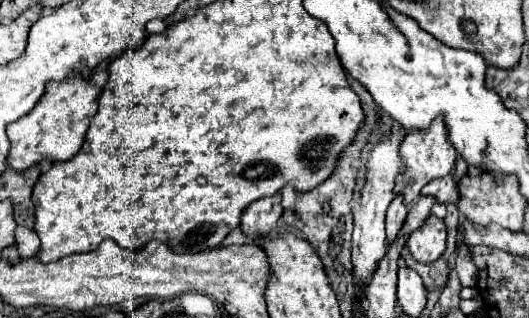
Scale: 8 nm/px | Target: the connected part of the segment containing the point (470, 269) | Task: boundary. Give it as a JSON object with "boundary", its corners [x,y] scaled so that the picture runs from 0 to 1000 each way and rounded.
{"boundary":[[[871,774],[864,818],[860,818],[860,855],[871,881],[871,899],[898,906],[902,899],[902,862],[898,862],[898,836],[890,836],[890,818],[883,811],[883,799],[887,799],[887,780]]]}

